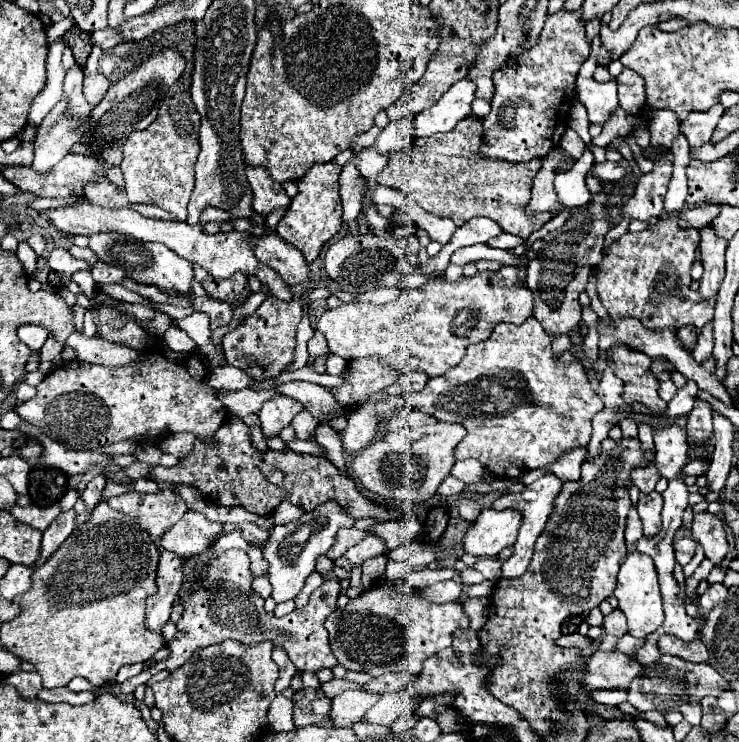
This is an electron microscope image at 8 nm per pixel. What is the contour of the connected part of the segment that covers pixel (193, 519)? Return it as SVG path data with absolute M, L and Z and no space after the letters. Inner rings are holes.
M188 510L182 520L178 520L160 540L160 546L164 550L176 552L178 556L190 558L196 554L202 554L214 536L220 534L222 524L210 522L204 514Z

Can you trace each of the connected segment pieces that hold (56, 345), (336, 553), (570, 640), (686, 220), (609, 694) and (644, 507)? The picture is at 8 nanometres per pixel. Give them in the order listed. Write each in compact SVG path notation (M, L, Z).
M48 336L46 344L42 346L40 354L42 354L42 362L40 362L40 372L48 374L52 372L54 368L58 368L62 364L62 358L60 358L60 352L62 352L62 344L58 340L54 340L54 336Z
M358 528L340 530L338 536L336 536L336 540L334 540L334 544L332 544L332 548L330 548L330 552L328 552L330 558L336 560L336 558L344 556L346 550L352 548L352 546L356 546L364 536L366 536L366 532L364 532L364 530L358 530Z
M574 632L574 634L568 634L568 636L560 636L560 646L574 646L574 648L588 648L588 646L592 646L592 640L588 640L586 636L582 636L582 634L578 634L578 632Z
M702 204L702 206L688 206L678 212L678 226L680 228L696 228L702 230L706 228L716 216L720 214L720 208L712 204Z
M594 690L594 692L588 692L588 696L598 704L610 704L610 706L616 706L626 700L624 690Z
M658 492L642 494L638 496L636 510L640 514L642 526L644 526L644 536L650 538L660 530L660 512L662 512L662 496Z

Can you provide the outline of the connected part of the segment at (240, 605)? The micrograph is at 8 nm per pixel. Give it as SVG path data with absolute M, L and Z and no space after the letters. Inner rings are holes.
M232 548L218 556L206 570L206 578L202 580L202 586L188 594L182 600L184 614L176 622L176 636L168 642L170 646L170 656L162 662L156 662L142 674L126 680L120 684L122 694L132 694L138 684L146 684L156 672L160 670L176 670L180 668L194 650L210 646L210 644L220 644L224 640L236 640L242 644L254 644L262 640L270 640L274 648L282 648L288 658L294 662L298 670L310 670L316 672L320 668L334 668L338 662L330 650L328 644L328 632L324 628L324 620L328 614L336 610L336 598L340 594L340 582L336 578L326 578L320 588L316 588L304 608L298 608L290 612L288 616L276 618L274 612L264 610L264 598L260 598L252 590L252 572L250 572L250 558L244 550Z

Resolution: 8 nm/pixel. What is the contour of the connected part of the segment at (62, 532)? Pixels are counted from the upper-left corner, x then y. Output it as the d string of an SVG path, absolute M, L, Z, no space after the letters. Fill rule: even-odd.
M66 510L66 512L60 512L58 518L44 530L44 538L42 538L42 554L40 554L40 560L34 564L42 564L44 560L48 560L48 556L74 532L76 524L76 512L74 510Z

